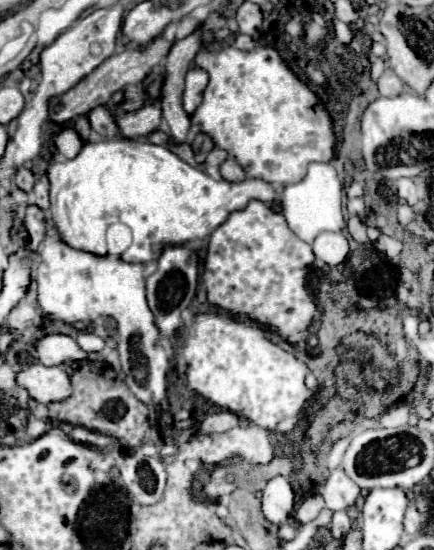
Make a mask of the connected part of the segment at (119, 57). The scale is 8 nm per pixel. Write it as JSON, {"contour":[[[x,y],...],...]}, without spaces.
{"contour":[[[156,37],[156,39],[148,45],[146,51],[142,51],[142,49],[126,49],[126,51],[122,51],[122,53],[116,53],[116,55],[108,57],[94,73],[90,73],[88,77],[84,77],[76,87],[72,87],[68,93],[60,95],[60,97],[50,105],[50,121],[54,121],[54,123],[68,123],[68,121],[70,121],[72,117],[76,117],[76,115],[86,115],[86,113],[90,113],[94,107],[106,105],[116,91],[124,89],[124,87],[130,85],[130,83],[140,83],[140,81],[148,75],[148,71],[150,71],[154,65],[158,65],[158,63],[168,55],[170,45],[172,45],[172,41],[166,41],[166,39],[162,39],[162,37]]]}

